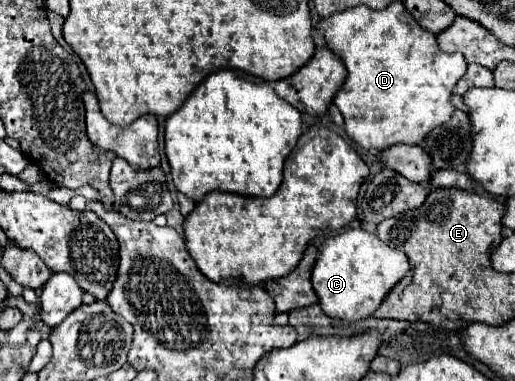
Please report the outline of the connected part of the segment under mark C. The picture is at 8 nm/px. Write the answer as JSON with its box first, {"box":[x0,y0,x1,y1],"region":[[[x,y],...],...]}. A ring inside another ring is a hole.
{"box":[312,228,410,322],"region":[[[354,228],[344,230],[338,236],[326,238],[320,256],[312,270],[312,288],[318,296],[318,304],[330,318],[342,318],[358,322],[372,316],[388,292],[410,270],[410,262],[404,252],[392,250],[378,236]]]}

